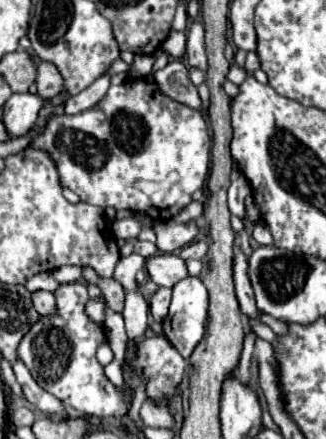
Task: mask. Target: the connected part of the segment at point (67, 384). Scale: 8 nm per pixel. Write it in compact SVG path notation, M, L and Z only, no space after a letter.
M83 283L61 285L55 291L57 313L37 321L27 337L19 345L19 359L27 365L33 379L51 395L63 401L63 405L73 407L83 415L93 415L99 419L123 417L127 413L125 391L115 389L103 375L103 367L95 359L99 343L107 341L103 325L95 325L85 315L85 303L89 299L87 287Z

